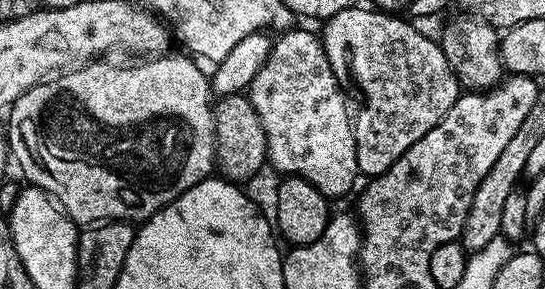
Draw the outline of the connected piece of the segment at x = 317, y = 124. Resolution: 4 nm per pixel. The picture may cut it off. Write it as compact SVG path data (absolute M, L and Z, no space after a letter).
M291 27L281 34L282 37L273 42L270 47L270 54L264 63L264 67L260 67L256 79L252 79L248 90L248 96L252 107L256 107L256 115L260 115L260 127L264 127L264 135L266 136L266 159L269 168L274 168L278 175L287 177L303 177L308 179L308 183L312 183L318 188L327 199L335 199L334 197L342 197L354 185L354 180L359 180L360 174L358 164L356 163L356 139L354 138L354 126L352 124L352 109L346 106L348 101L347 94L338 85L336 75L332 71L332 67L328 63L328 55L324 55L324 47L322 46L321 36L317 32L309 33L306 29L298 29L299 27Z

